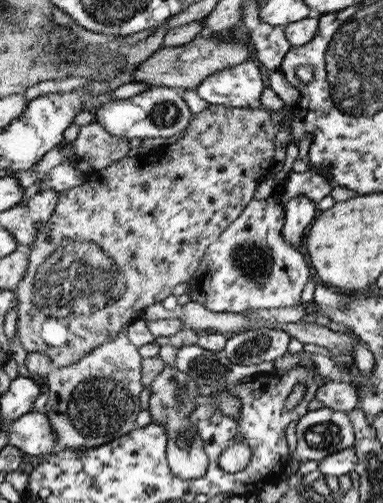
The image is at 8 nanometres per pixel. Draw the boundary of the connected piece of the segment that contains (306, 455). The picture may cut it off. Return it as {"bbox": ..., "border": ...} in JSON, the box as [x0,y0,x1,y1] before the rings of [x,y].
{"bbox":[287,406,355,469],"border":[[[327,406],[308,411],[296,425],[297,446],[293,455],[288,458],[287,469],[291,469],[292,459],[298,459],[299,463],[305,461],[319,461],[328,455],[347,449],[355,443],[355,433],[348,414],[335,411]]]}

